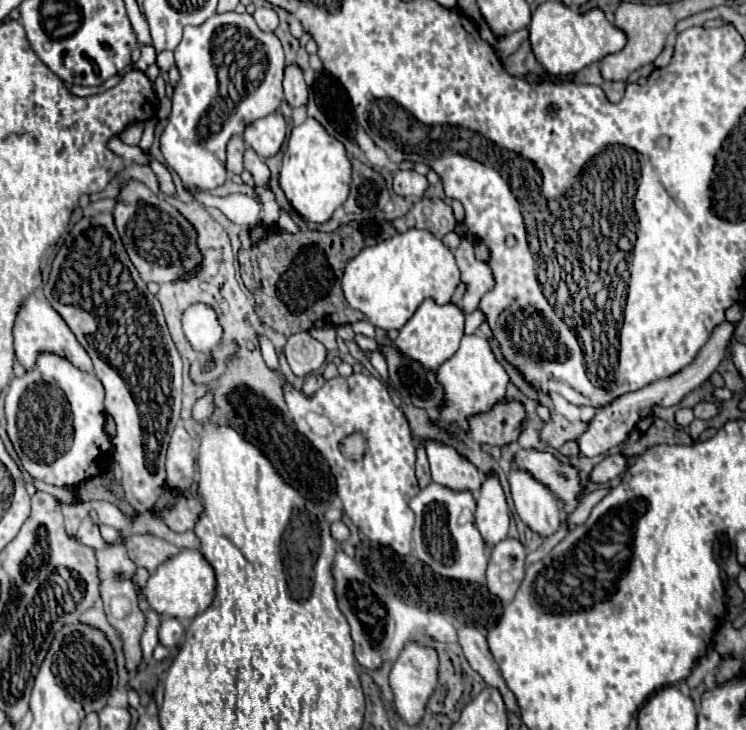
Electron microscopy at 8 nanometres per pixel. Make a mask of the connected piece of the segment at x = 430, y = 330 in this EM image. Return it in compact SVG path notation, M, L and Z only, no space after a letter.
M425 299L421 303L421 307L415 311L415 315L399 331L395 345L407 357L419 361L427 369L437 369L459 349L459 341L463 337L463 327L465 327L465 313L459 305L455 305L455 303L437 305L437 303L433 303L433 299Z

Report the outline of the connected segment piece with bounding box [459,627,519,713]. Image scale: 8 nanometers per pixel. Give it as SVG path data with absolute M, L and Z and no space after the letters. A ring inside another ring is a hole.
M463 627L459 629L459 643L463 647L463 653L469 661L469 665L485 679L485 683L489 687L495 687L499 689L503 701L505 701L505 707L509 713L517 713L519 707L517 707L517 699L515 695L509 691L505 679L501 679L501 673L497 671L497 663L487 647L487 639L473 627Z

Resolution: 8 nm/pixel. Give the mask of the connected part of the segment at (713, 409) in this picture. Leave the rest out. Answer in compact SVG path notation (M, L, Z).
M701 401L701 403L697 403L697 405L693 407L693 415L695 415L697 419L711 419L711 417L715 417L719 411L721 411L721 405L719 405L719 403L713 403L713 401Z

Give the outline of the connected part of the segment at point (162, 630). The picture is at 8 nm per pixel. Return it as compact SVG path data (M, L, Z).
M165 617L159 627L159 643L167 649L173 649L183 637L183 625L175 617Z

